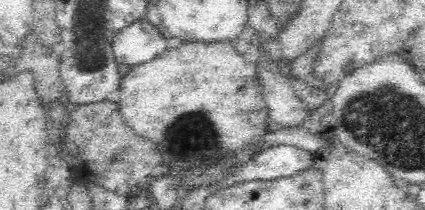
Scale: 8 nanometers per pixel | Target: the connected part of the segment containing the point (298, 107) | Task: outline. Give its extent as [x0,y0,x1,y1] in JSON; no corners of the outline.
[255,56,312,128]

